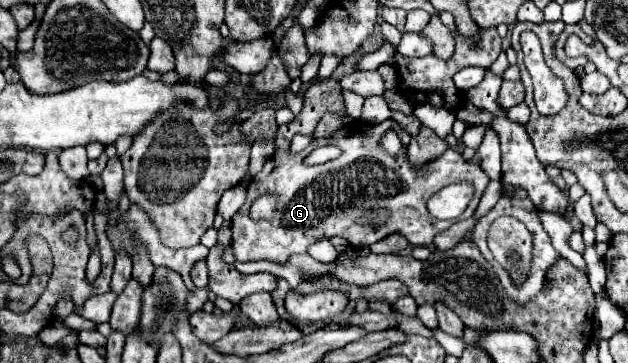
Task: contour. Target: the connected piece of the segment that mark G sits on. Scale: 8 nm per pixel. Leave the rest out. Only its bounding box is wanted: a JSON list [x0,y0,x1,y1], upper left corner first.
[232,119,490,265]

